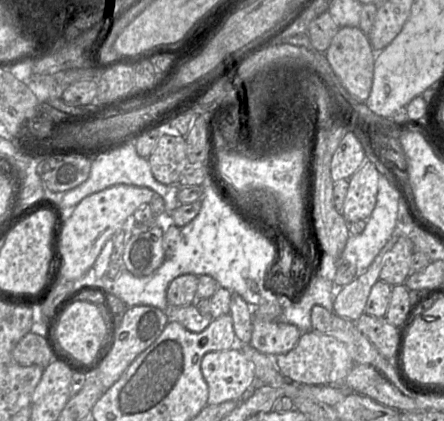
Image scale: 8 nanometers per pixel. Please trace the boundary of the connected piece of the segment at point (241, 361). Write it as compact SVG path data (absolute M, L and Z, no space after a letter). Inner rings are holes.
M236 345L226 351L206 353L201 361L201 371L208 385L207 405L218 405L229 400L243 400L255 386L253 362Z

